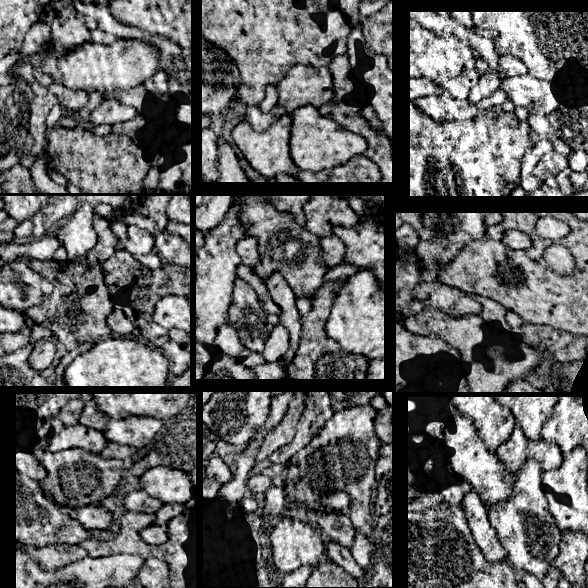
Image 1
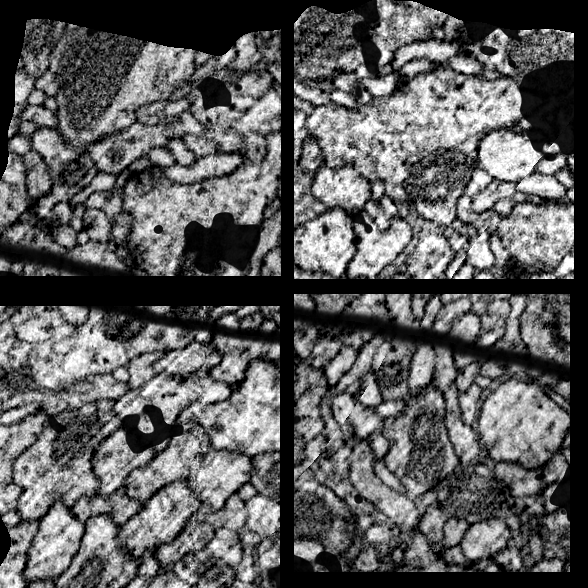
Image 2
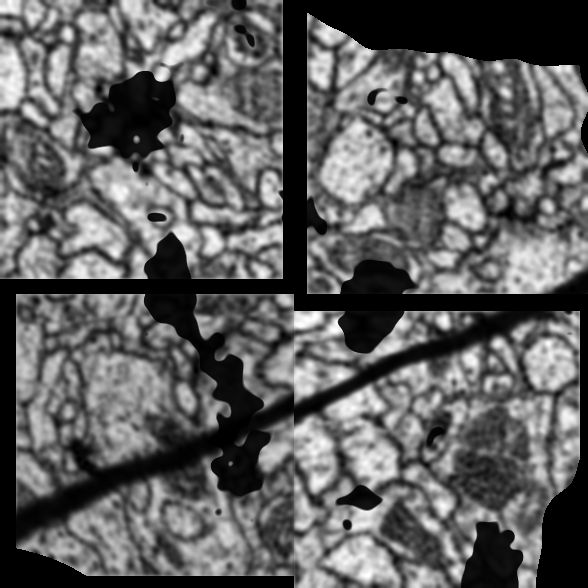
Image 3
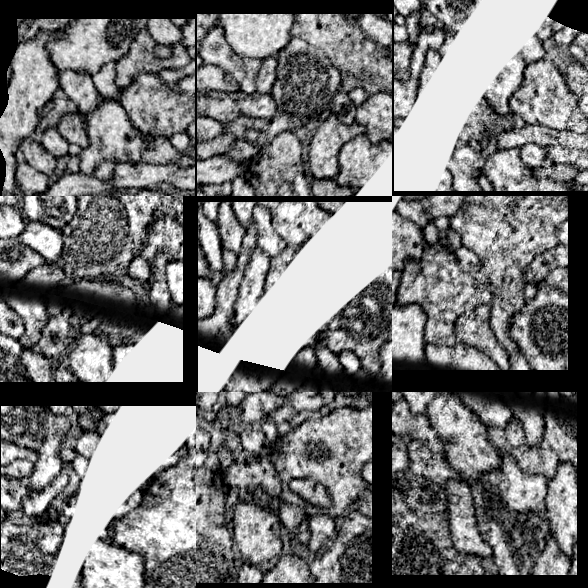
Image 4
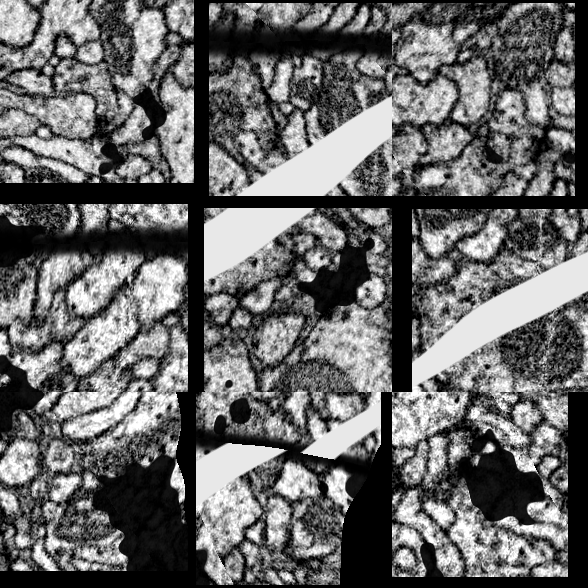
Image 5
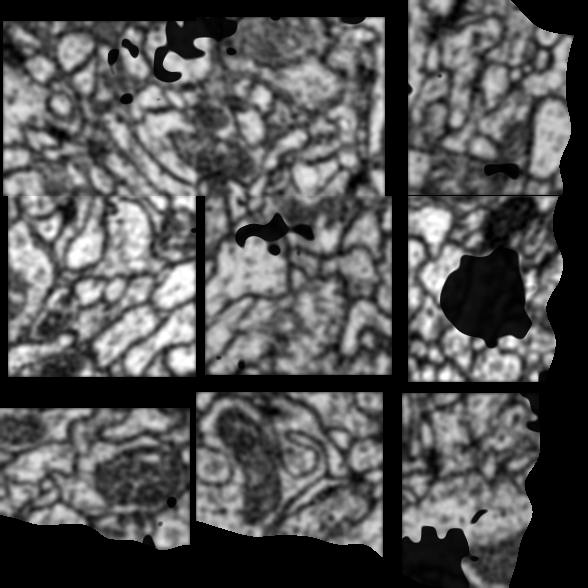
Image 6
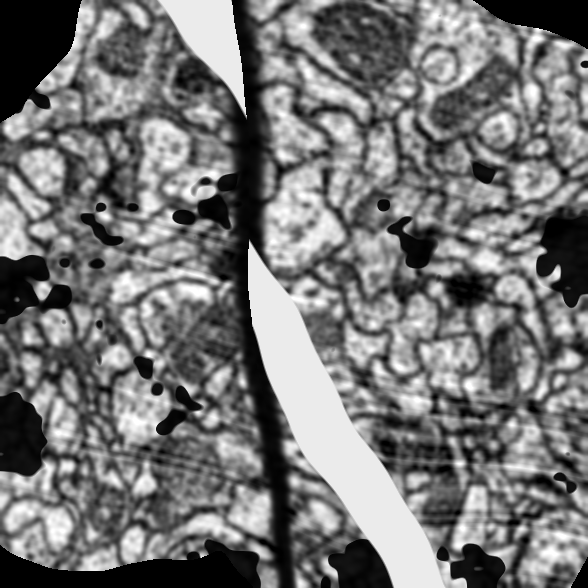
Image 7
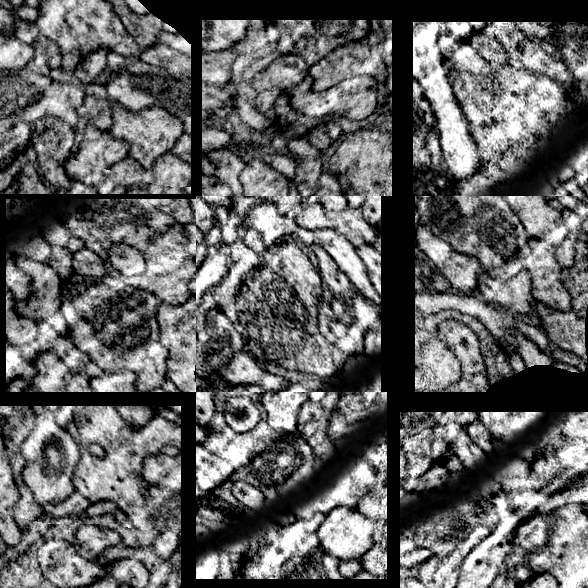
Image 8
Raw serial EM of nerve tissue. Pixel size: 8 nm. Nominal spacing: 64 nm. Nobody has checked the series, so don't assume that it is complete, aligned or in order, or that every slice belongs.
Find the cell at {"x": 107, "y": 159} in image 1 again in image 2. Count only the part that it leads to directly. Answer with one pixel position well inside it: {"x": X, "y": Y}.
{"x": 548, "y": 232}

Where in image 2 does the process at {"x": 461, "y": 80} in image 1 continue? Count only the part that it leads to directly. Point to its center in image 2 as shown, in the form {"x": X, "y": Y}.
{"x": 202, "y": 147}

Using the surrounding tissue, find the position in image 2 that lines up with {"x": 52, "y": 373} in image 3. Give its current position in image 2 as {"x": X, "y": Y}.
{"x": 227, "y": 140}

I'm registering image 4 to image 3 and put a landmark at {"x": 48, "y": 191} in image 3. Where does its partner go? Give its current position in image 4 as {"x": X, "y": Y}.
{"x": 319, "y": 102}

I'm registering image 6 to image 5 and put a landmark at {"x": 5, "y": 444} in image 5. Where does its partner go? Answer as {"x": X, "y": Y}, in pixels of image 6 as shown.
{"x": 88, "y": 65}

